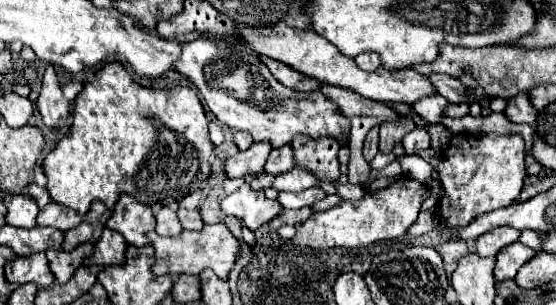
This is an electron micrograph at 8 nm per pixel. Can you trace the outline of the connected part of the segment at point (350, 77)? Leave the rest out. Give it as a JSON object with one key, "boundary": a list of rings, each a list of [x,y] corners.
{"boundary":[[[279,21],[275,25],[267,25],[267,29],[247,29],[247,25],[235,25],[235,31],[237,31],[237,37],[223,37],[225,43],[229,43],[233,49],[249,49],[257,55],[265,55],[269,59],[281,61],[281,63],[289,65],[291,69],[295,69],[307,77],[315,77],[327,85],[353,89],[355,93],[359,93],[365,99],[373,99],[373,101],[381,101],[381,103],[389,101],[389,103],[413,105],[425,97],[437,95],[429,77],[417,73],[415,69],[387,71],[387,69],[379,67],[373,73],[361,71],[353,59],[341,55],[335,45],[331,45],[325,37],[317,35],[315,31],[293,29],[293,27],[285,25],[283,21]]]}

